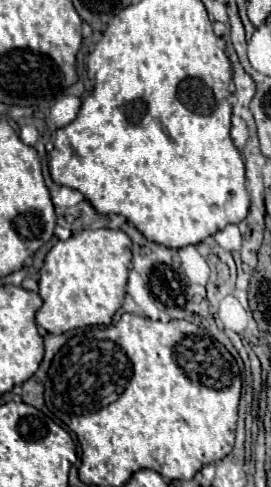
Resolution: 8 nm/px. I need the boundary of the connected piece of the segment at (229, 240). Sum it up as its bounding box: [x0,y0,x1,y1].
[214,226,242,252]

